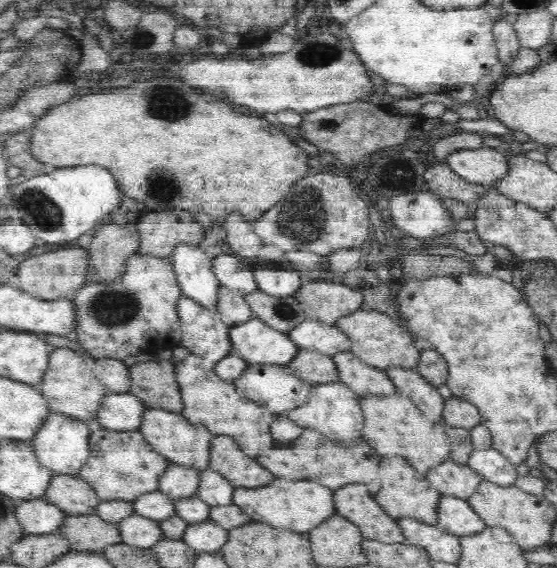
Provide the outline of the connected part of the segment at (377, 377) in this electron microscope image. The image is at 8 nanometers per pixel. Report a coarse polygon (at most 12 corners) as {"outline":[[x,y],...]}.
{"outline":[[350,350],[333,355],[339,379],[360,396],[397,392],[384,369]]}

